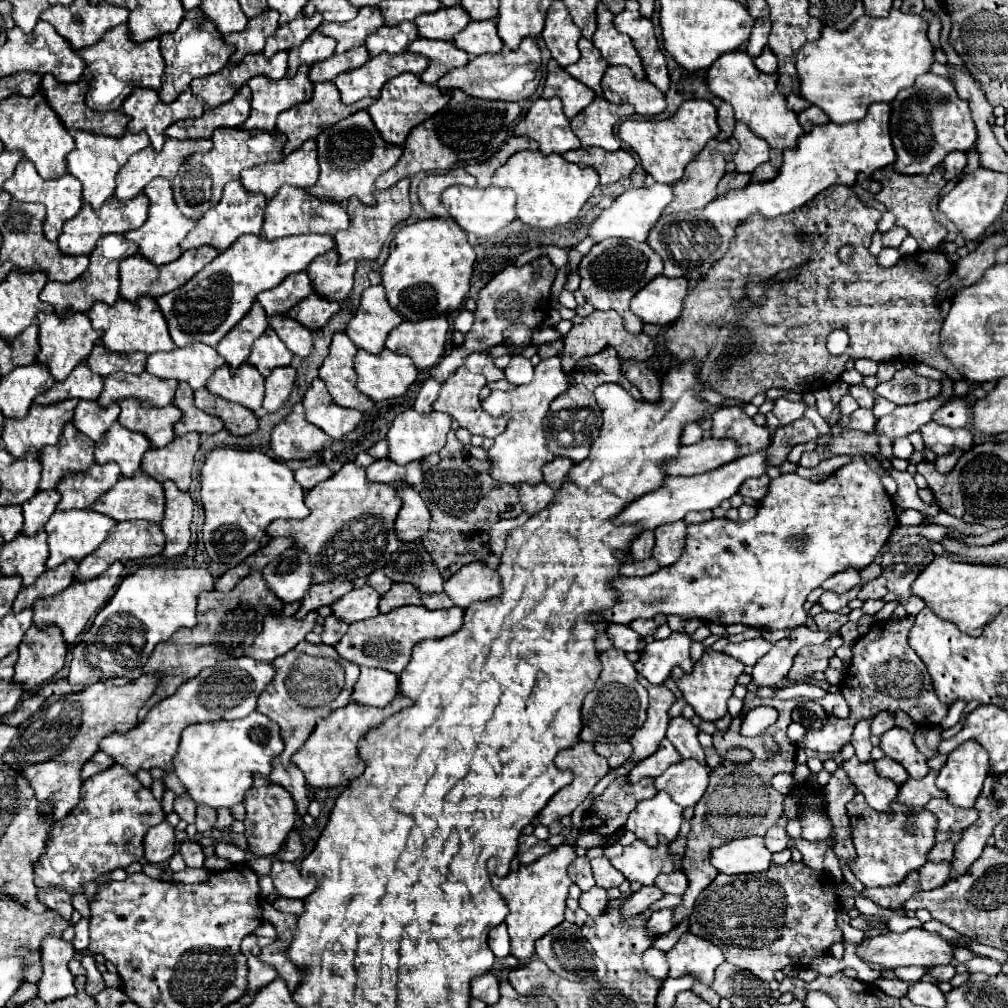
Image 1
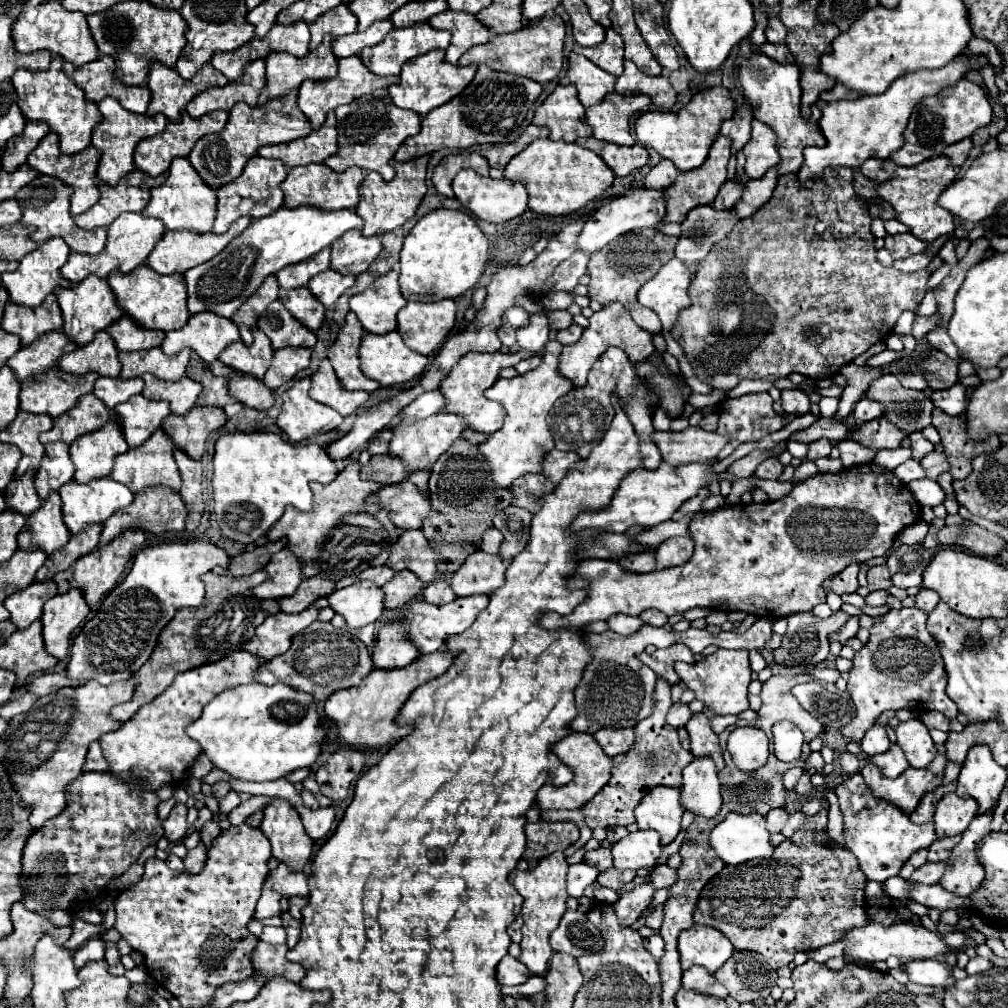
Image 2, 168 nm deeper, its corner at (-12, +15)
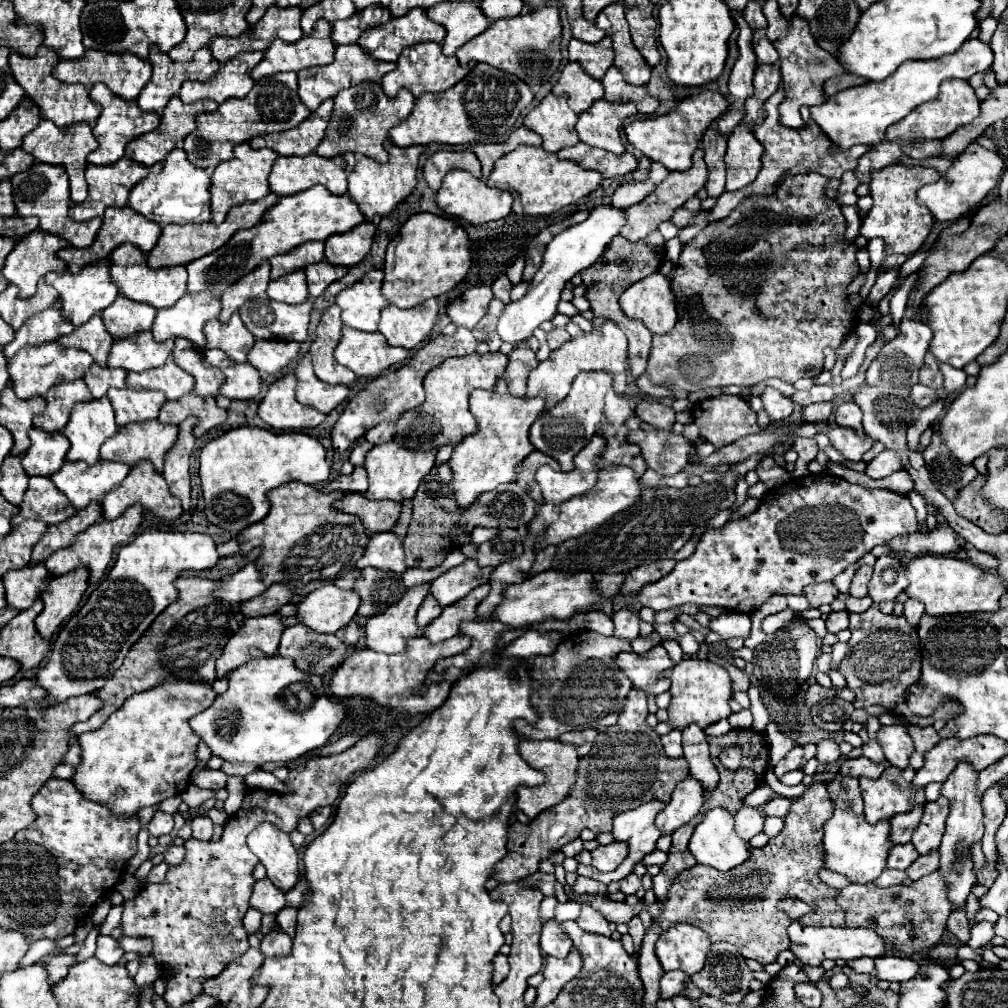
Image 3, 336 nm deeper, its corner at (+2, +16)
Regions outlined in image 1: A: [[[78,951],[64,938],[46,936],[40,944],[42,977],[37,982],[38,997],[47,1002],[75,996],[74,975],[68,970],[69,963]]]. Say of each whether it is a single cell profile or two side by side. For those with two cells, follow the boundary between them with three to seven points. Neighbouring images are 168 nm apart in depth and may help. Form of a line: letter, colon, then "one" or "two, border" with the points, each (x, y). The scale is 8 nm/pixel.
A: one

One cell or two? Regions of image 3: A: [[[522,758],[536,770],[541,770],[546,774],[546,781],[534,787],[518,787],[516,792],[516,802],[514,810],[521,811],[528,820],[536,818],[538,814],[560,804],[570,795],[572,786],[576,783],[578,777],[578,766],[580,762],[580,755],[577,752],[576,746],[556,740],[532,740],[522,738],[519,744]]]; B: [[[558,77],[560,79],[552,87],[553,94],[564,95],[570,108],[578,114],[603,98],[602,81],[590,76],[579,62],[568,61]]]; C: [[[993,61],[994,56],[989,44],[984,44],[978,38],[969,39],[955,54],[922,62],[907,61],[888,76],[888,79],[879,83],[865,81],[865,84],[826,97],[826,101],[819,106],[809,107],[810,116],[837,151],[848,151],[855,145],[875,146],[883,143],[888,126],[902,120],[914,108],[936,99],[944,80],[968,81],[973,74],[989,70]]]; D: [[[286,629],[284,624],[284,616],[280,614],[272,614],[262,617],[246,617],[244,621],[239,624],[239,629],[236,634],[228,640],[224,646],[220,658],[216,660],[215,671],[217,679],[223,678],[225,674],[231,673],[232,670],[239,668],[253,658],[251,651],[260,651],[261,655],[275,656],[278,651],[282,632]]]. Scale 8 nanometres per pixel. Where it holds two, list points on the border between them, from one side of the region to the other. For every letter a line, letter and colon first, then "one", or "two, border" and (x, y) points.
A: one
B: one
C: one
D: one

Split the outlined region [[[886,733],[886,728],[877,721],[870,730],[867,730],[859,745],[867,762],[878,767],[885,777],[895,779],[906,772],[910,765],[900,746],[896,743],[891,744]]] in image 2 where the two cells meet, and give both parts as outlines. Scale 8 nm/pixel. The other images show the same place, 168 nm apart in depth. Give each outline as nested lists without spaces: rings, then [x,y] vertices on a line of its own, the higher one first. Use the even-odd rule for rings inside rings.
[[[878,721],[874,726],[871,726],[870,730],[867,730],[866,736],[863,737],[860,742],[860,748],[862,748],[862,755],[864,757],[878,755],[886,753],[889,747],[891,747],[890,739],[886,734],[886,728],[882,727]]]
[[[896,743],[891,744],[886,753],[867,756],[866,759],[867,762],[878,767],[880,772],[889,779],[895,779],[910,767],[902,749]]]

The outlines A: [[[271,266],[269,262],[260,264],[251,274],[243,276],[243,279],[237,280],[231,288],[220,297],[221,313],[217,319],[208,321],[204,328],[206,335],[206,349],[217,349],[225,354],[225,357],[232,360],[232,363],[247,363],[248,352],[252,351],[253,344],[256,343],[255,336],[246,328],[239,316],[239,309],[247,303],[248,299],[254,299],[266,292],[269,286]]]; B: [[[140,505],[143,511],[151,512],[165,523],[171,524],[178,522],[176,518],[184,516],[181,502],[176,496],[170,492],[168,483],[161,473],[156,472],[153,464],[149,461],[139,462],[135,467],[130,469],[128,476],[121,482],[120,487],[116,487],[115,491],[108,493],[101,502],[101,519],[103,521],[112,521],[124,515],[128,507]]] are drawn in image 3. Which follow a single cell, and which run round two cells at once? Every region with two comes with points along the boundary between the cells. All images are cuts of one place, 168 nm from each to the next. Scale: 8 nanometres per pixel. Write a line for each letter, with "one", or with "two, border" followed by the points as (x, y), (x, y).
A: two, border (238, 311), (225, 322), (216, 319)
B: one

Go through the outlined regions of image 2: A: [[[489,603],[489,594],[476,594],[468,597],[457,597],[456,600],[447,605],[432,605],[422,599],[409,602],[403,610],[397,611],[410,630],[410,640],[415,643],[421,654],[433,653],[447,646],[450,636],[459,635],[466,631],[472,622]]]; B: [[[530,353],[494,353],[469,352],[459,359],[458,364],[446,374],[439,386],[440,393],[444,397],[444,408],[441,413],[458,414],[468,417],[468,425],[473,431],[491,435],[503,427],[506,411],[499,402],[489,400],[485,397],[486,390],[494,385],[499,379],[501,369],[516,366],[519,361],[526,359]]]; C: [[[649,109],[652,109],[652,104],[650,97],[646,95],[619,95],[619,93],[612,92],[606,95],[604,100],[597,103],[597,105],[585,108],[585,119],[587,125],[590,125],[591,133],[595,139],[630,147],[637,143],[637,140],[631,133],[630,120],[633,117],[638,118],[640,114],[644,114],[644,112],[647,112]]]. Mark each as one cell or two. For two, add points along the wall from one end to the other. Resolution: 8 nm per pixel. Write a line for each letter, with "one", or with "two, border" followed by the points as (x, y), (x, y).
A: one
B: one
C: one

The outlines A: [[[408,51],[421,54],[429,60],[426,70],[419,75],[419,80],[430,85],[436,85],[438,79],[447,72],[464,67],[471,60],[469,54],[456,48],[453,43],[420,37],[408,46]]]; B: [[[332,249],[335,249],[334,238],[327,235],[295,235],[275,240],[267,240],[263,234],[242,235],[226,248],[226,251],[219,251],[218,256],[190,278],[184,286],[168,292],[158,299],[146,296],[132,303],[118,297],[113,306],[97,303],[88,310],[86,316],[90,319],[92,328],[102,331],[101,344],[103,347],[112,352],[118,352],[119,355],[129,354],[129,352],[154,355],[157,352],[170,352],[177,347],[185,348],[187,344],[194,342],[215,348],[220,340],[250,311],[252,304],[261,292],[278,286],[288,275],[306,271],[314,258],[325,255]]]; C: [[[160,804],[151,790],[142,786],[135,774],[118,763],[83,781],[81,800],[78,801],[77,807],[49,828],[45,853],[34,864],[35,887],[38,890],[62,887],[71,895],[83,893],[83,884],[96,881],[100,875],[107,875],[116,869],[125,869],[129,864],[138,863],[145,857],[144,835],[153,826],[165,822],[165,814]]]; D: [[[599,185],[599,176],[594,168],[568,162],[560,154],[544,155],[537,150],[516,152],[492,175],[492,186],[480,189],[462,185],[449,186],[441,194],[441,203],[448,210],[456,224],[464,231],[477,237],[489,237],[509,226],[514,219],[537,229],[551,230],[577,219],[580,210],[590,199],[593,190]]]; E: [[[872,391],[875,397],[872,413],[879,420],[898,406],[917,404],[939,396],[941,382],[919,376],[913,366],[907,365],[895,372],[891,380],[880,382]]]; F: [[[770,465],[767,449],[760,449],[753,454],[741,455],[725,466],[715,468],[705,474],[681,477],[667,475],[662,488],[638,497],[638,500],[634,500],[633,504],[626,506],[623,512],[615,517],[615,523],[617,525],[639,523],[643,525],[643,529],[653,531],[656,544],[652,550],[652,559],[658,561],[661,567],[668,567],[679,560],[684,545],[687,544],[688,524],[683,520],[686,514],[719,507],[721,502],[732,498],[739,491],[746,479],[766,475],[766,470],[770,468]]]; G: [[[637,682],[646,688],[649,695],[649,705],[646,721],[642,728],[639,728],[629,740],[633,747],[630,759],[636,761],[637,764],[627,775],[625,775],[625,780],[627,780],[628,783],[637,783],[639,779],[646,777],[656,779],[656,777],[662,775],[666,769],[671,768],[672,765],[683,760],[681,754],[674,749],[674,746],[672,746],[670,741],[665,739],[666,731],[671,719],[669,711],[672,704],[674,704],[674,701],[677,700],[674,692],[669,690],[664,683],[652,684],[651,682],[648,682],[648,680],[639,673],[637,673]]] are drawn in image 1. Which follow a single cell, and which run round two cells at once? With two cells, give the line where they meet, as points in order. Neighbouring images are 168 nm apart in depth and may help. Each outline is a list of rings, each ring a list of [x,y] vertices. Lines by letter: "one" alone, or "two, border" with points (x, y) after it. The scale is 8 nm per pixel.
A: one
B: two, border (156, 299), (157, 306), (167, 323), (169, 337), (177, 346)
C: one
D: two, border (492, 185), (508, 187), (514, 193), (516, 196), (514, 211), (517, 218)
E: two, border (873, 393), (889, 399), (897, 406)
F: two, border (682, 519), (661, 523), (653, 531)
G: two, border (664, 738), (648, 757), (636, 761)

